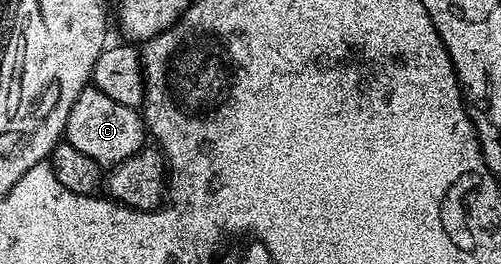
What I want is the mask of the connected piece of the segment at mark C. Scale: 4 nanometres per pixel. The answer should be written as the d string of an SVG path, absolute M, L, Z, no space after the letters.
M85 88L78 100L74 100L74 108L70 108L64 138L71 146L78 148L78 152L90 156L90 160L99 162L101 167L111 168L145 149L146 127L137 107L118 104L118 100L110 100L106 92Z

